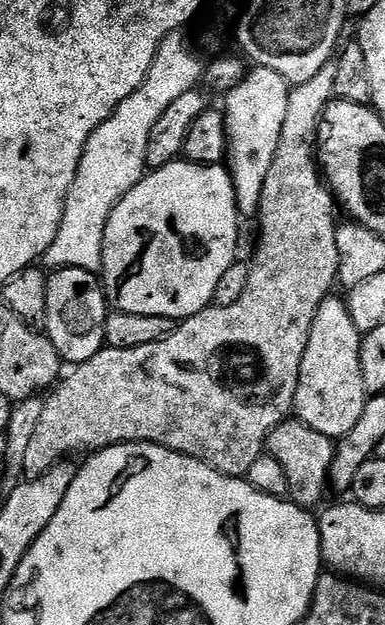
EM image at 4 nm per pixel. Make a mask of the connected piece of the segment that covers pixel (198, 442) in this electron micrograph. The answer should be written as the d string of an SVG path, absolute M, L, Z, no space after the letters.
M329 63L325 67L321 67L321 71L317 71L317 75L313 75L313 79L309 79L305 83L294 86L287 94L287 102L285 103L285 123L281 123L281 139L277 139L277 155L273 155L273 163L269 166L269 172L265 175L265 187L261 187L261 199L259 200L259 211L257 214L257 220L259 220L259 246L255 249L255 258L250 258L249 264L251 270L249 271L249 287L245 291L245 295L241 295L241 299L237 299L237 303L233 303L229 307L221 307L220 305L212 304L206 309L202 309L197 315L188 317L180 320L176 324L174 331L170 333L165 339L161 339L157 343L145 343L145 347L133 347L132 349L108 349L102 348L99 353L93 355L87 362L82 362L79 365L74 366L70 371L71 374L64 376L62 380L58 382L46 394L45 397L45 412L41 414L41 419L37 422L37 427L34 434L31 436L29 442L29 448L25 450L25 463L23 464L23 476L28 481L37 479L41 475L45 475L45 471L49 471L51 467L58 463L58 461L68 460L72 455L70 453L83 453L82 455L90 455L92 453L98 453L100 449L108 449L111 445L120 445L121 443L129 443L130 441L144 441L145 443L153 443L154 445L160 445L161 447L169 447L169 451L177 451L181 455L189 455L193 459L203 461L206 465L212 465L217 471L221 471L225 475L230 477L242 477L246 478L249 467L253 467L253 462L259 457L264 456L267 447L267 436L275 430L276 427L282 421L288 420L292 416L295 408L295 396L297 395L297 383L299 382L299 376L301 375L301 359L305 359L305 347L309 343L309 331L313 327L313 319L317 315L317 307L321 307L321 303L326 299L332 292L331 288L336 288L339 279L339 260L337 259L337 220L335 221L334 213L337 213L337 202L334 194L330 189L327 188L327 182L323 180L323 174L319 167L319 155L317 152L317 146L319 144L319 124L323 118L323 112L327 110L328 105L331 104L335 97L335 88L337 87L337 71L339 65L335 63Z

